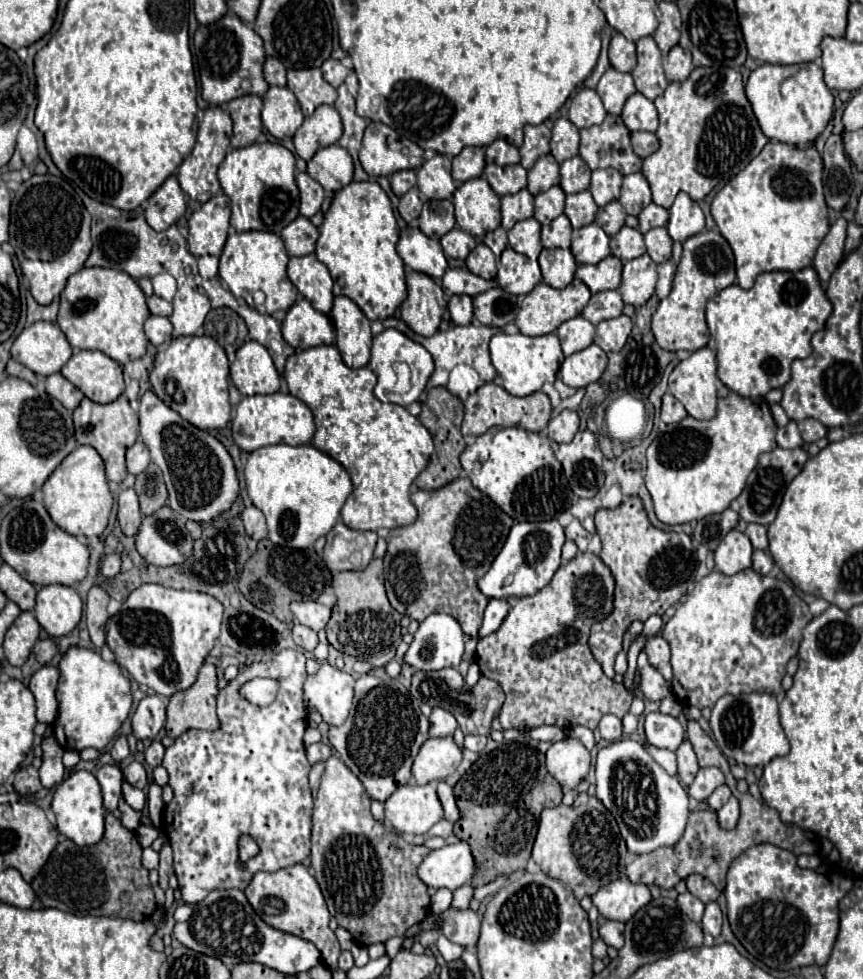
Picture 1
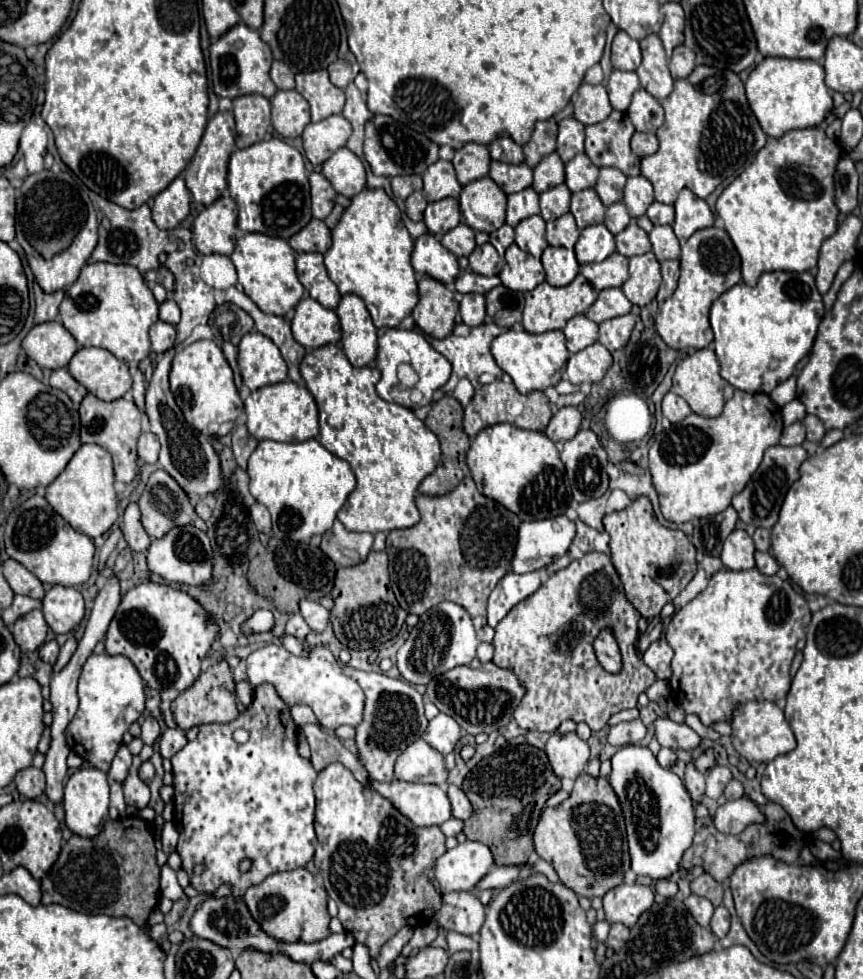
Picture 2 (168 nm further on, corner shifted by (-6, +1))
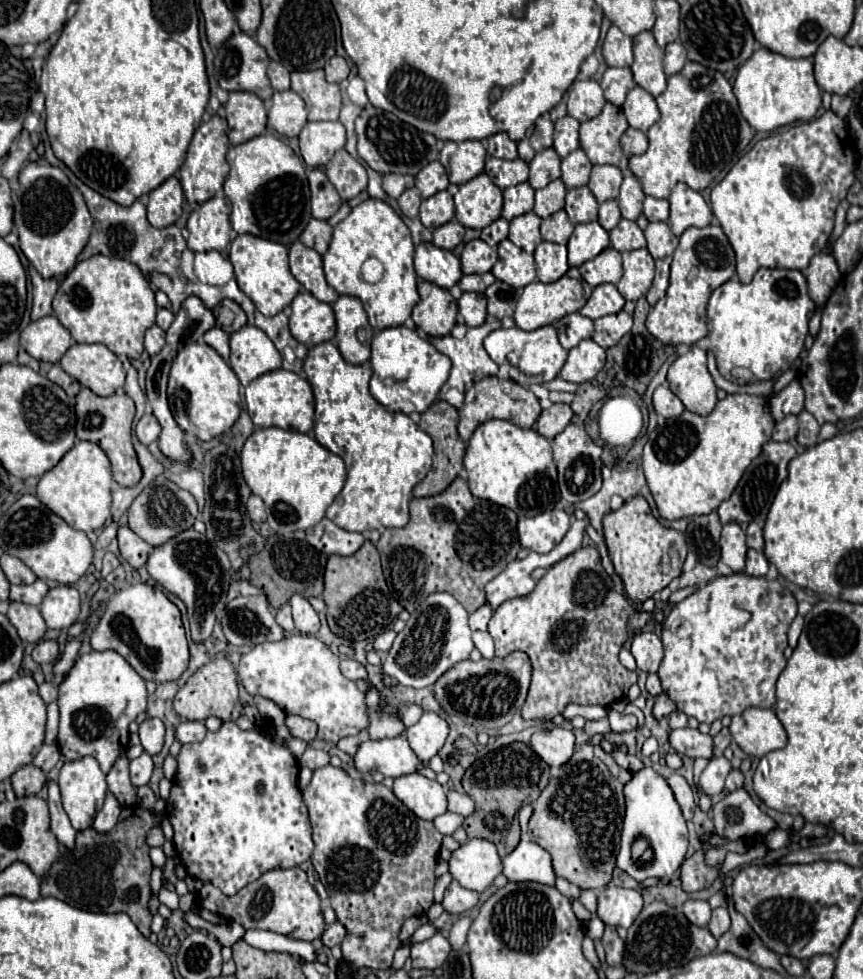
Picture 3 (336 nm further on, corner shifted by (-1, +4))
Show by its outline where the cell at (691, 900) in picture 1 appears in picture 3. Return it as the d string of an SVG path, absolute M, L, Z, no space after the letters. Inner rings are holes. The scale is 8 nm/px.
M686 901L682 905L682 913L688 917L690 923L698 927L706 927L710 921L710 905L708 901Z

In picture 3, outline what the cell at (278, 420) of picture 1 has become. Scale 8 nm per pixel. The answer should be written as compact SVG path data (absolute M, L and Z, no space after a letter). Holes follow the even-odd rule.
M274 369L270 373L260 375L254 379L246 391L246 409L254 421L254 425L260 427L282 427L282 429L296 429L300 433L310 433L314 425L314 395L310 383L286 369Z

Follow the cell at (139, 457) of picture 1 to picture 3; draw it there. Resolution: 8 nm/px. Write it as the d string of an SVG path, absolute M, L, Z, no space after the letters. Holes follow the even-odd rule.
M148 409L148 411L142 415L142 419L138 421L138 425L136 425L136 435L138 435L138 439L140 439L144 445L150 445L152 441L158 439L160 429L162 429L162 427L160 427L158 419L156 419L154 413Z

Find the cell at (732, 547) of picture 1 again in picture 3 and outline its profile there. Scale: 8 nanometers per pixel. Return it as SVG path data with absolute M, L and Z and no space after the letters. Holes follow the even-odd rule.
M738 523L724 525L720 547L722 547L722 561L730 565L734 571L742 571L748 547L746 547L746 533Z

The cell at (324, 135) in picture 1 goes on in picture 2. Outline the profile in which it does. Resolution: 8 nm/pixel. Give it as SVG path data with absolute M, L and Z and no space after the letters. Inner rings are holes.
M341 114L329 116L321 122L311 122L303 130L305 156L313 166L321 166L337 148L345 146L351 136L351 124Z

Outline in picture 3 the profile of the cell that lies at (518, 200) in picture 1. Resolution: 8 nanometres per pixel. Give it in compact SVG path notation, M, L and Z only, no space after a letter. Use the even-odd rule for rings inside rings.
M520 183L514 187L504 189L504 209L502 209L502 217L506 221L530 213L534 207L534 189L528 183Z

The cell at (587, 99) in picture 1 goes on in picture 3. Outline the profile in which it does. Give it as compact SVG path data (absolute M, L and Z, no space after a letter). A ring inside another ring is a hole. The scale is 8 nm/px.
M594 79L576 81L568 91L568 115L580 123L596 117L604 103L606 99L602 95L602 87Z

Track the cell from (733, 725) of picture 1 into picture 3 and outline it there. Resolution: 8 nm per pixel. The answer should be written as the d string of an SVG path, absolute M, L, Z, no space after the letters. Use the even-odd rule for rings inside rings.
M750 707L744 713L734 715L730 733L740 749L750 757L764 757L766 753L786 745L786 731L772 709Z

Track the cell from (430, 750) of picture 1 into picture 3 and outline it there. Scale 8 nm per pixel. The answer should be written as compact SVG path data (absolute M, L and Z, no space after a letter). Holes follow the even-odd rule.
M404 735L394 739L362 741L354 753L354 767L360 773L380 771L386 777L402 777L418 771L418 757L410 749Z

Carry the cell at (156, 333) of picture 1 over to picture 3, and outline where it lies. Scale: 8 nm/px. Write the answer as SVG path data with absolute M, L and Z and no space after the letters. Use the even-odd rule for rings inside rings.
M154 325L154 327L150 327L148 331L146 331L146 337L144 337L144 349L150 353L150 357L154 357L162 347L164 347L164 331L158 327L158 325Z

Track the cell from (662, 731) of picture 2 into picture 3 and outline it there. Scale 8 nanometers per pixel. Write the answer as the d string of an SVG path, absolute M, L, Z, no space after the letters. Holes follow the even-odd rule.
M692 727L674 729L670 733L670 745L678 753L684 753L692 759L696 759L696 757L710 759L712 757L712 737L700 733L698 729L692 729Z

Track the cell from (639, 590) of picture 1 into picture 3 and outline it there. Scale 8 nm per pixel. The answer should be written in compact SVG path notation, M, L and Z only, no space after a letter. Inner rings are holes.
M634 497L626 501L618 511L612 511L604 517L604 537L610 559L616 573L626 585L626 593L634 599L634 607L642 609L642 601L652 597L656 591L662 591L674 577L682 573L686 559L686 539L676 529L662 527L646 503L644 497Z

